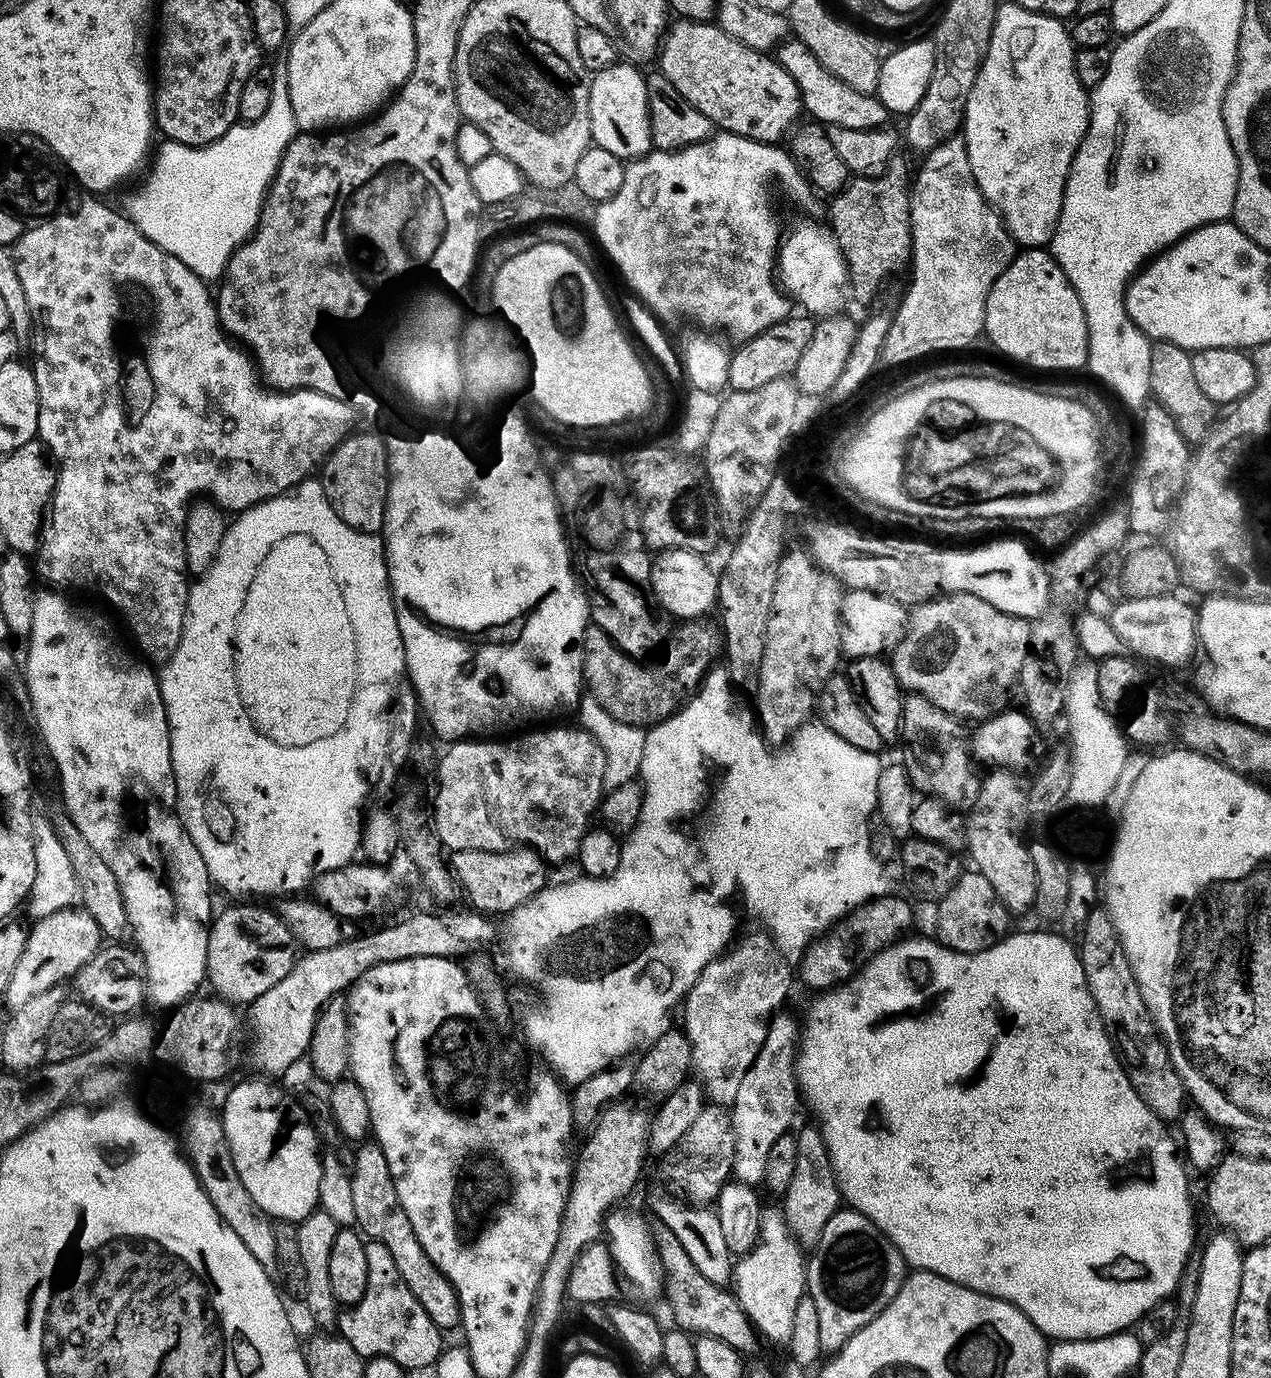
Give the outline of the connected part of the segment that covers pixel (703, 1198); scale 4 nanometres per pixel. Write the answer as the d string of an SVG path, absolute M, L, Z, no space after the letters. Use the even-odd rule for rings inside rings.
M724 1106L705 1107L694 1126L690 1126L690 1130L686 1130L686 1134L682 1134L663 1157L664 1176L672 1183L671 1191L697 1206L711 1205L732 1176L735 1145L736 1127L732 1124L729 1109Z

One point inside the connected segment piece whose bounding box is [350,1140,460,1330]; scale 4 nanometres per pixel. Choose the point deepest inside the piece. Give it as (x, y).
(378, 1215)

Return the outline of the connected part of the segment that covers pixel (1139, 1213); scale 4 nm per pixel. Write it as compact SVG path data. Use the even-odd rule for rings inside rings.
M1013 931L994 946L981 952L959 952L941 944L931 935L928 937L908 934L897 940L895 944L886 946L881 952L867 957L856 975L851 976L842 984L813 995L816 997L813 998L804 1020L802 1016L802 1027L798 1032L798 1047L794 1052L796 1082L803 1103L805 1105L808 1103L812 1107L813 1114L816 1115L815 1123L826 1142L826 1150L830 1154L830 1162L843 1203L853 1208L855 1212L860 1212L866 1218L870 1218L870 1222L878 1226L880 1233L902 1253L905 1261L913 1269L933 1272L950 1282L958 1282L958 1286L966 1286L975 1292L981 1292L1012 1304L1022 1314L1026 1314L1026 1318L1030 1318L1030 1322L1045 1338L1051 1338L1053 1341L1093 1340L1103 1336L1112 1336L1116 1332L1136 1326L1132 1324L1138 1323L1151 1308L1158 1307L1168 1295L1171 1297L1182 1284L1180 1275L1188 1264L1188 1255L1192 1252L1192 1239L1196 1236L1196 1220L1192 1217L1192 1196L1188 1193L1189 1169L1178 1151L1174 1136L1174 1141L1172 1141L1167 1126L1160 1121L1163 1119L1152 1112L1150 1106L1146 1106L1146 1102L1142 1102L1138 1090L1134 1090L1130 1078L1124 1072L1120 1057L1116 1055L1116 1047L1112 1044L1112 1039L1108 1037L1108 1031L1104 1029L1104 1023L1098 1014L1098 1006L1088 989L1077 945L1073 941L1071 944L1064 936L1055 936L1052 932L1015 932Z

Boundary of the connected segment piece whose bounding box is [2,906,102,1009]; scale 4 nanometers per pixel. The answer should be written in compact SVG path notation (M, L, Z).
M83 907L63 908L54 914L46 914L35 921L33 928L27 929L26 946L22 950L22 958L10 976L8 989L2 997L9 1009L17 1008L30 1002L34 994L42 994L42 990L63 985L63 980L71 981L80 968L94 958L94 954L102 947L102 937L98 922L90 918Z

